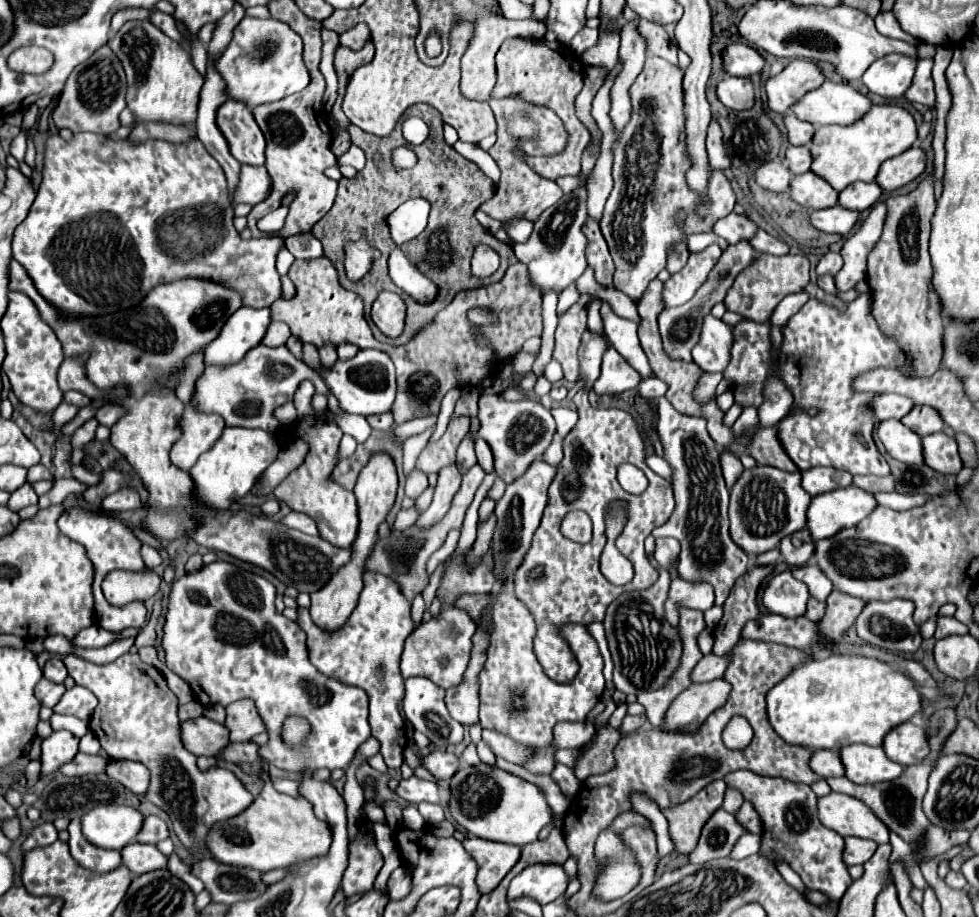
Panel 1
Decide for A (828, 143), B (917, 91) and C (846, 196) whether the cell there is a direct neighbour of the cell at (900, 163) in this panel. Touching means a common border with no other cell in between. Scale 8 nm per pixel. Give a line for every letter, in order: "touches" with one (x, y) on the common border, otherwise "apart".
A: touches (889, 158)
B: apart
C: touches (881, 187)

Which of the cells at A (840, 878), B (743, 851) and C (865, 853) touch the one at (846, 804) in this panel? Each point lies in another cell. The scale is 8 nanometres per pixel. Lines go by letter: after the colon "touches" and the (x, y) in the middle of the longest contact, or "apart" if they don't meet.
A: touches (823, 824)
B: apart
C: touches (862, 838)

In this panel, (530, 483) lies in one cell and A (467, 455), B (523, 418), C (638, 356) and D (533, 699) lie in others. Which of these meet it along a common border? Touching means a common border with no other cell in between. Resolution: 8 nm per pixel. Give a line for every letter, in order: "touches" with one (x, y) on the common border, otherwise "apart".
A: apart
B: touches (524, 471)
C: apart
D: touches (505, 589)

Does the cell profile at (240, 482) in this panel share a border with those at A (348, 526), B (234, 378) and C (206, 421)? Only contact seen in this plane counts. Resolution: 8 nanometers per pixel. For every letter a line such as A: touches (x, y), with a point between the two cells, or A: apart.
A: touches (277, 440)
B: touches (251, 427)
C: touches (207, 451)

